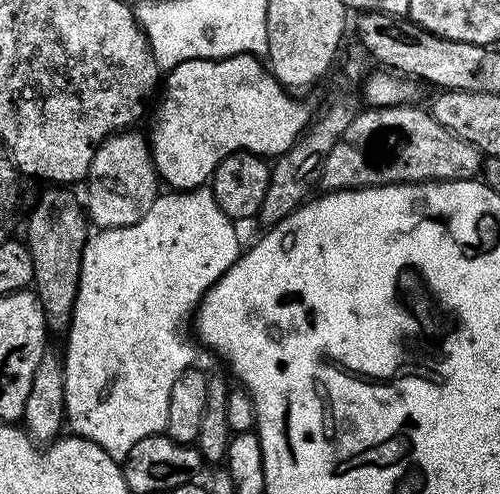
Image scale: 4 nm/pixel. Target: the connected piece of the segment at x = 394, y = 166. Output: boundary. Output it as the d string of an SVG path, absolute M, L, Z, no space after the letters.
M409 103L365 108L365 113L357 112L350 127L334 143L334 151L326 155L324 170L320 176L319 188L324 191L334 189L365 189L371 185L403 185L413 181L470 181L481 172L482 154L474 143L454 135L442 123L433 119L427 108L415 109Z

